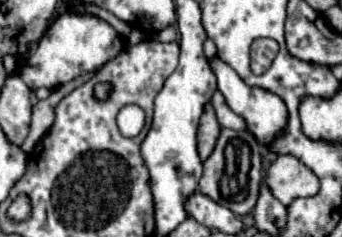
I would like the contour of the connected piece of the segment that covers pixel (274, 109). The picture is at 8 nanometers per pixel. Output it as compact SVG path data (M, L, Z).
M212 57L212 59L210 59L210 67L212 67L212 71L214 71L216 79L218 79L218 91L224 95L226 103L230 105L230 109L232 109L234 113L238 113L238 115L246 121L248 131L250 131L262 145L268 145L274 137L278 137L278 135L282 133L282 129L284 129L286 123L288 123L288 111L286 111L284 101L282 101L278 95L268 93L268 91L264 91L264 89L260 89L260 87L248 87L248 85L238 77L238 73L236 73L230 65L226 65L220 57Z

